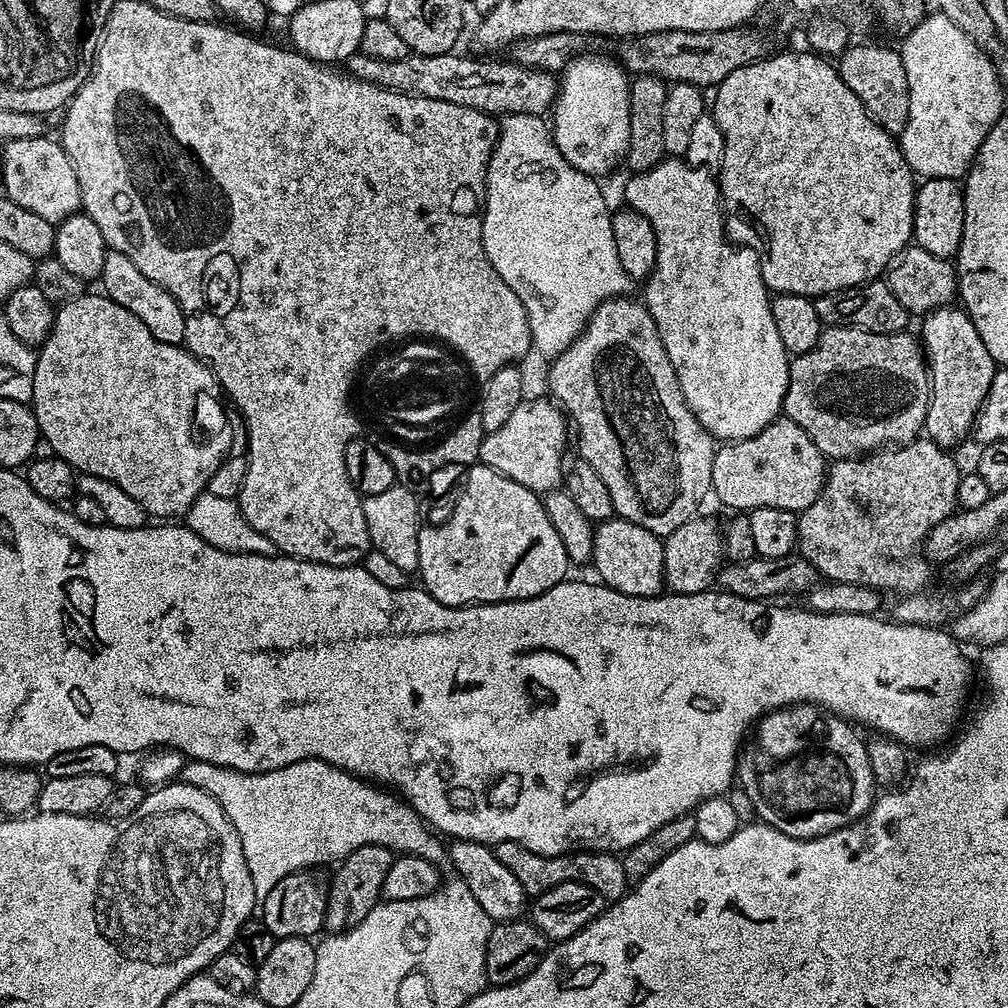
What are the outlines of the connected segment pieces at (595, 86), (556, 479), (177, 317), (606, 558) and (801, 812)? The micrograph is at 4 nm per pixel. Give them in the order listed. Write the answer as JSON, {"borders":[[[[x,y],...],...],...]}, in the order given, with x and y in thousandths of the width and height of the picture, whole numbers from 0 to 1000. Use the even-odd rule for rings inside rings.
{"borders":[[[[575,54],[563,61],[554,79],[552,101],[546,111],[546,130],[548,138],[558,157],[577,173],[596,177],[602,171],[620,162],[625,143],[625,86],[624,72],[610,59],[602,60],[599,56]]],[[[547,396],[516,398],[500,422],[481,432],[475,459],[494,466],[502,474],[522,482],[530,489],[551,488],[561,475],[560,443],[565,440],[565,421],[559,408]]],[[[108,248],[105,252],[105,260],[101,264],[98,281],[103,282],[102,293],[117,300],[117,304],[129,308],[129,312],[133,312],[133,315],[137,315],[137,319],[141,319],[141,323],[145,323],[145,327],[149,327],[149,331],[157,335],[157,339],[183,341],[185,315],[177,300],[165,288],[161,288],[157,280],[149,280],[149,276],[145,276],[145,272],[141,272],[141,268],[137,268],[137,264],[133,264],[133,260],[125,256],[125,252]]],[[[608,514],[597,520],[590,521],[589,546],[587,547],[586,563],[591,563],[591,567],[596,576],[604,583],[613,585],[617,589],[626,591],[653,591],[660,586],[659,577],[659,538],[656,533],[649,531],[645,526],[633,522],[624,516]]],[[[784,698],[755,710],[748,729],[732,750],[732,778],[744,788],[751,811],[784,831],[803,833],[838,821],[858,810],[867,797],[865,785],[870,785],[871,779],[863,764],[860,737],[853,735],[848,725],[852,726],[842,715],[809,698]]]]}

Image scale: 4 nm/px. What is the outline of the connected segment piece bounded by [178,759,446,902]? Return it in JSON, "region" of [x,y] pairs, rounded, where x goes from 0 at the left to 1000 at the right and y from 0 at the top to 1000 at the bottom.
{"region":[[[188,753],[177,770],[182,777],[208,787],[220,800],[240,835],[248,875],[252,875],[252,887],[258,895],[280,871],[315,856],[321,849],[321,833],[329,833],[333,851],[368,837],[378,837],[390,847],[408,847],[430,855],[442,849],[438,830],[404,796],[391,794],[376,781],[318,754],[292,756],[267,766],[237,766]]]}

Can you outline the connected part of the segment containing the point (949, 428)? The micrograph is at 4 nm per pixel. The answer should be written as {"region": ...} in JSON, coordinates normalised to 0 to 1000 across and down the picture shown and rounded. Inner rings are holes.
{"region":[[[955,305],[928,306],[916,314],[914,321],[917,322],[911,328],[911,333],[915,338],[917,356],[921,359],[921,371],[925,379],[917,429],[920,436],[932,444],[944,446],[959,429],[961,432],[965,428],[968,413],[980,394],[990,362],[982,347],[978,347],[974,331],[970,331],[966,319]]]}

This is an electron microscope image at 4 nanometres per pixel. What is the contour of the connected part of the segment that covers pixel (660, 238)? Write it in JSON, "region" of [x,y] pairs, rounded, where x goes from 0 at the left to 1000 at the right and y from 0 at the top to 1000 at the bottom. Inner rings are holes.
{"region":[[[660,157],[644,171],[632,171],[622,177],[624,178],[623,184],[619,187],[619,194],[623,197],[620,198],[622,205],[635,210],[645,220],[645,224],[649,224],[649,236],[653,244],[649,268],[637,282],[639,285],[637,301],[641,303],[649,315],[649,323],[657,335],[657,343],[661,343],[661,351],[665,351],[665,359],[673,371],[673,379],[679,392],[679,398],[683,400],[684,407],[690,412],[694,422],[711,438],[729,438],[751,433],[757,425],[764,423],[767,417],[775,412],[780,395],[784,360],[784,350],[776,343],[776,335],[772,335],[772,323],[768,323],[764,288],[756,276],[754,254],[748,247],[741,244],[731,244],[723,238],[722,232],[718,228],[718,207],[714,197],[714,185],[711,176],[703,168],[685,165],[683,160],[678,157]]]}

